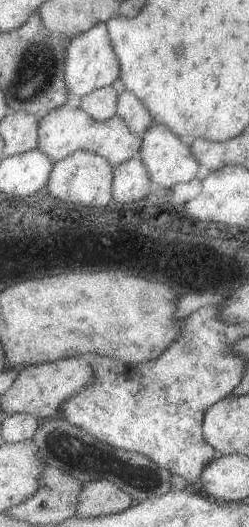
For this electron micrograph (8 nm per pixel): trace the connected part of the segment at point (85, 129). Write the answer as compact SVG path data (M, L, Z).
M62 106L48 114L39 128L38 150L44 151L53 161L60 162L76 151L89 151L101 155L111 162L114 168L141 155L143 138L136 135L123 117L117 115L108 121L94 120L86 110Z

